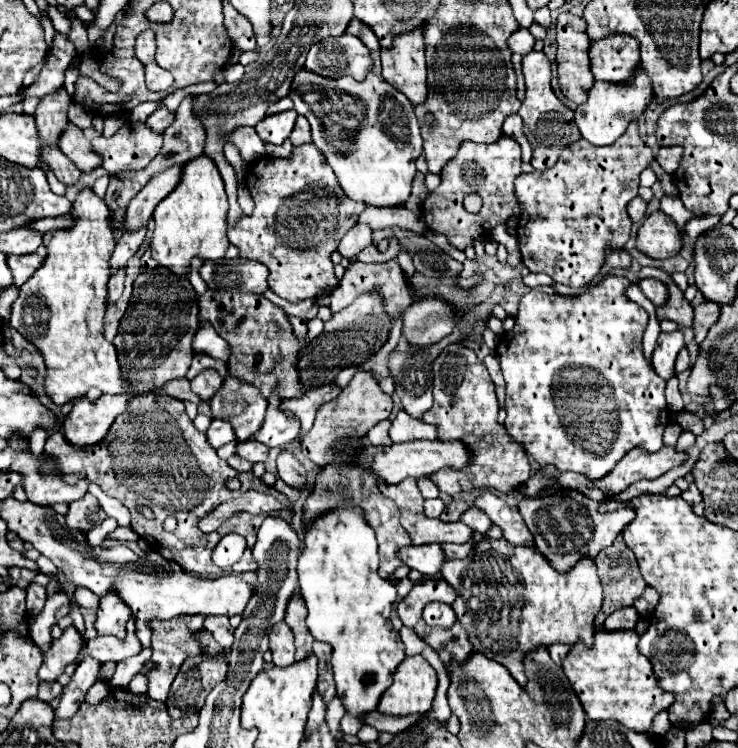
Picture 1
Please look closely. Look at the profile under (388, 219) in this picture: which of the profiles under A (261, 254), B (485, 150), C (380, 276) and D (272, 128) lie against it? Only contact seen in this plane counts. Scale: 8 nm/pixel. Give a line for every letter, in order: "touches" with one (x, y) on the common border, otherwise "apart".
A: touches (360, 214)
B: touches (424, 221)
C: apart
D: apart

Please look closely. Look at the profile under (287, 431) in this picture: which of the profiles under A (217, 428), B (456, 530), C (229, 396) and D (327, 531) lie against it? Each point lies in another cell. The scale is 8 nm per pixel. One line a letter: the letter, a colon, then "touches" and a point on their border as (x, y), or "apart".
A: apart
B: apart
C: touches (263, 421)
D: apart

